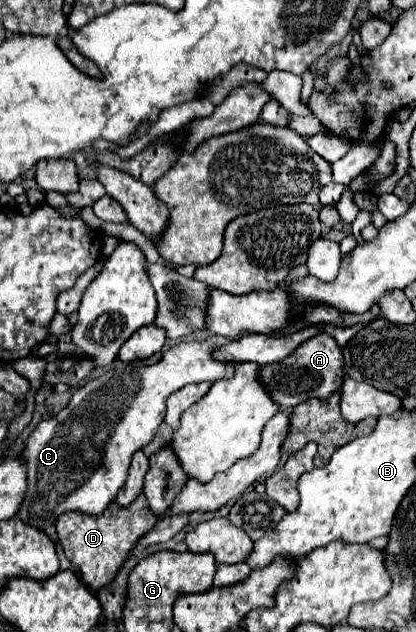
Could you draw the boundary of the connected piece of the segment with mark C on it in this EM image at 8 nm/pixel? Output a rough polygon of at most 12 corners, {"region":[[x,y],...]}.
{"region":[[180,342],[152,366],[118,364],[42,420],[20,452],[16,516],[38,530],[100,516],[166,398],[232,378]]}

